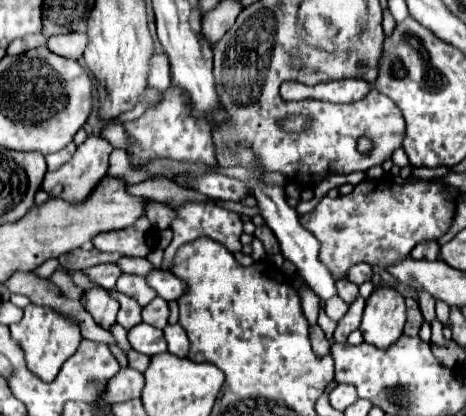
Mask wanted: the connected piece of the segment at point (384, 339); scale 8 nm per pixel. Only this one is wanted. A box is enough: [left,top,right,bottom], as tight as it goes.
[359,286,405,348]

